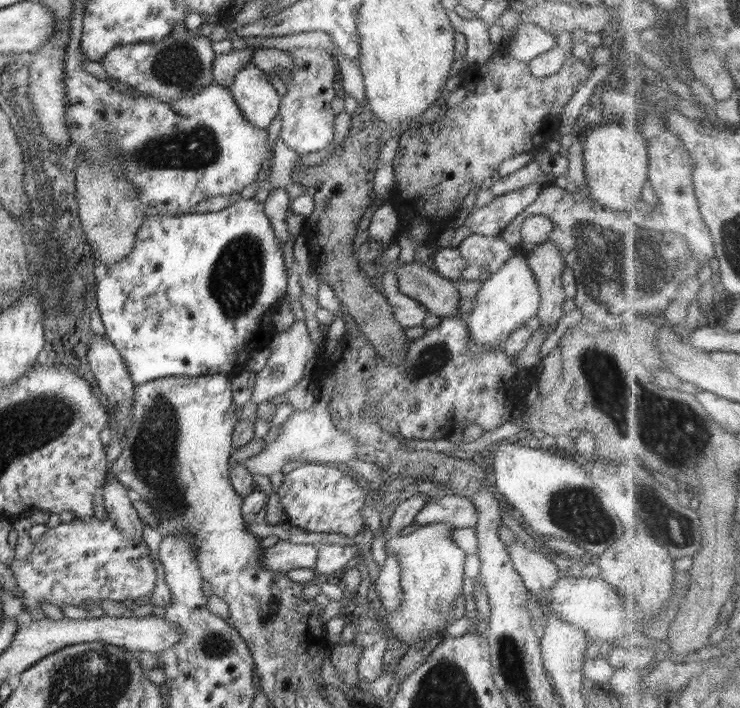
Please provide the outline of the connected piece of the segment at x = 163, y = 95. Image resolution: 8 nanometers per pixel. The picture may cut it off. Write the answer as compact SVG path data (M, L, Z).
M188 30L187 36L180 39L167 36L158 42L113 48L99 63L104 66L110 78L117 79L136 91L171 103L184 95L193 95L215 82L211 73L215 57L211 42L205 35L196 35L196 32Z

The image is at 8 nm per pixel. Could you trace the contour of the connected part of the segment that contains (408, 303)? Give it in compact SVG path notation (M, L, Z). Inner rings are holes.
M384 271L382 286L384 286L384 296L392 305L396 321L404 329L421 326L426 320L427 308L416 299L398 292L396 290L396 280L392 276L394 276L392 271Z

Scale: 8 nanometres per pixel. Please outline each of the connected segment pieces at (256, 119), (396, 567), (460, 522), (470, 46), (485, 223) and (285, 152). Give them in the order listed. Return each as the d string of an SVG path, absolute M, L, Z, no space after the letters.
M248 63L238 71L229 89L235 98L236 104L253 125L266 129L275 115L279 114L281 97L265 72L261 71L254 63Z
M388 554L383 566L380 569L380 575L376 578L375 589L378 592L381 603L387 612L395 611L401 603L401 568L397 558Z
M448 493L442 499L427 502L415 516L415 524L420 527L430 524L451 524L453 528L475 528L479 514L476 501Z
M447 11L451 25L456 32L462 32L466 37L467 65L474 63L484 64L491 59L493 52L498 47L488 36L488 24L478 16L472 19L460 17L456 11Z
M536 182L526 188L516 190L502 196L495 197L488 206L484 206L472 212L466 219L464 226L469 227L470 234L480 234L482 236L500 236L512 220L515 220L528 206L532 205L538 199L542 184Z
M278 136L274 147L273 157L270 161L270 184L275 189L284 188L284 190L288 190L290 201L306 192L302 185L298 185L298 183L295 183L290 177L294 164L298 161L299 155L297 152L288 148L288 146L284 144L282 137Z

